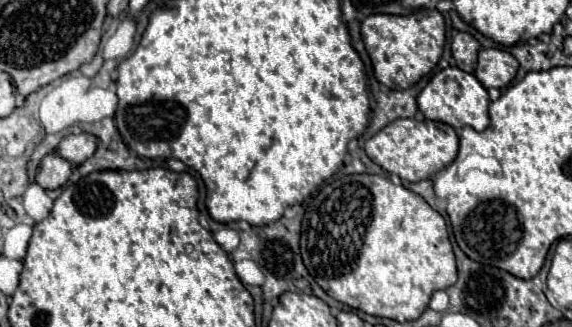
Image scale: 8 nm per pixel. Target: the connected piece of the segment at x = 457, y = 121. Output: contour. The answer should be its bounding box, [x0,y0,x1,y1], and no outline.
[417,66,489,130]

